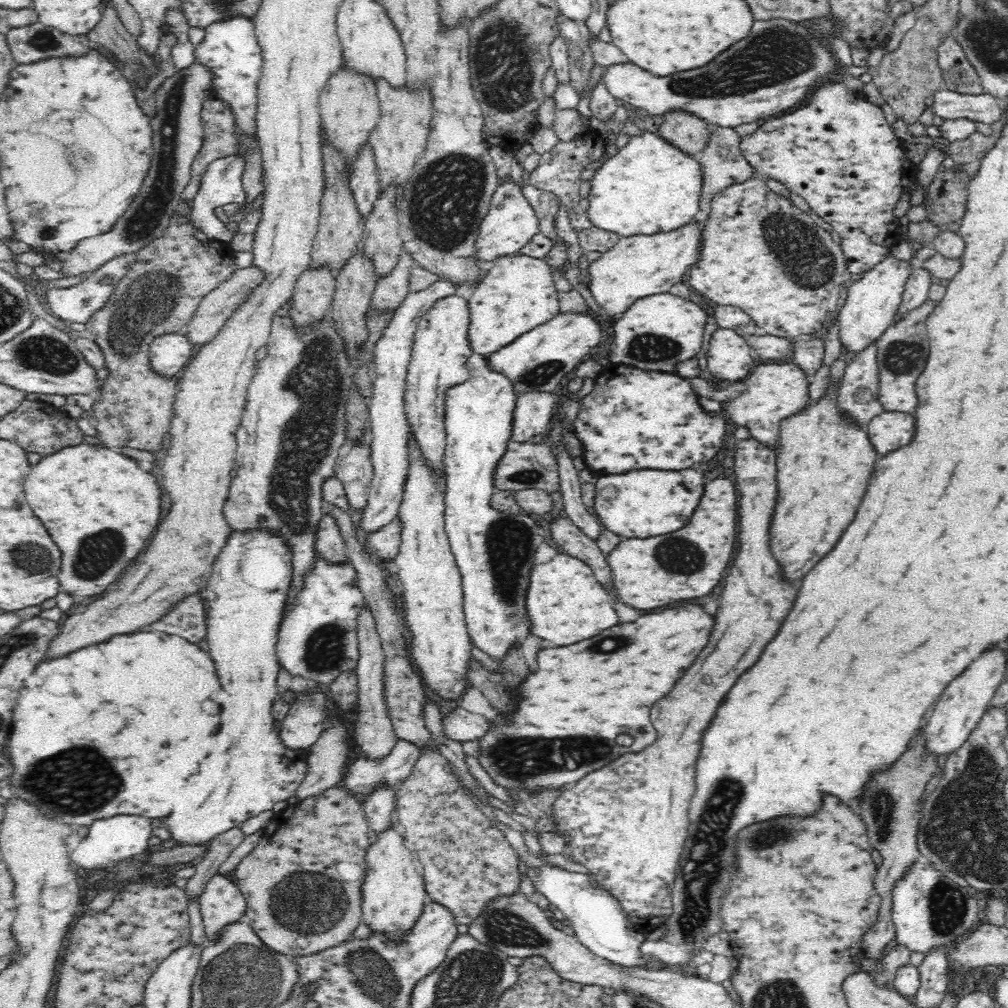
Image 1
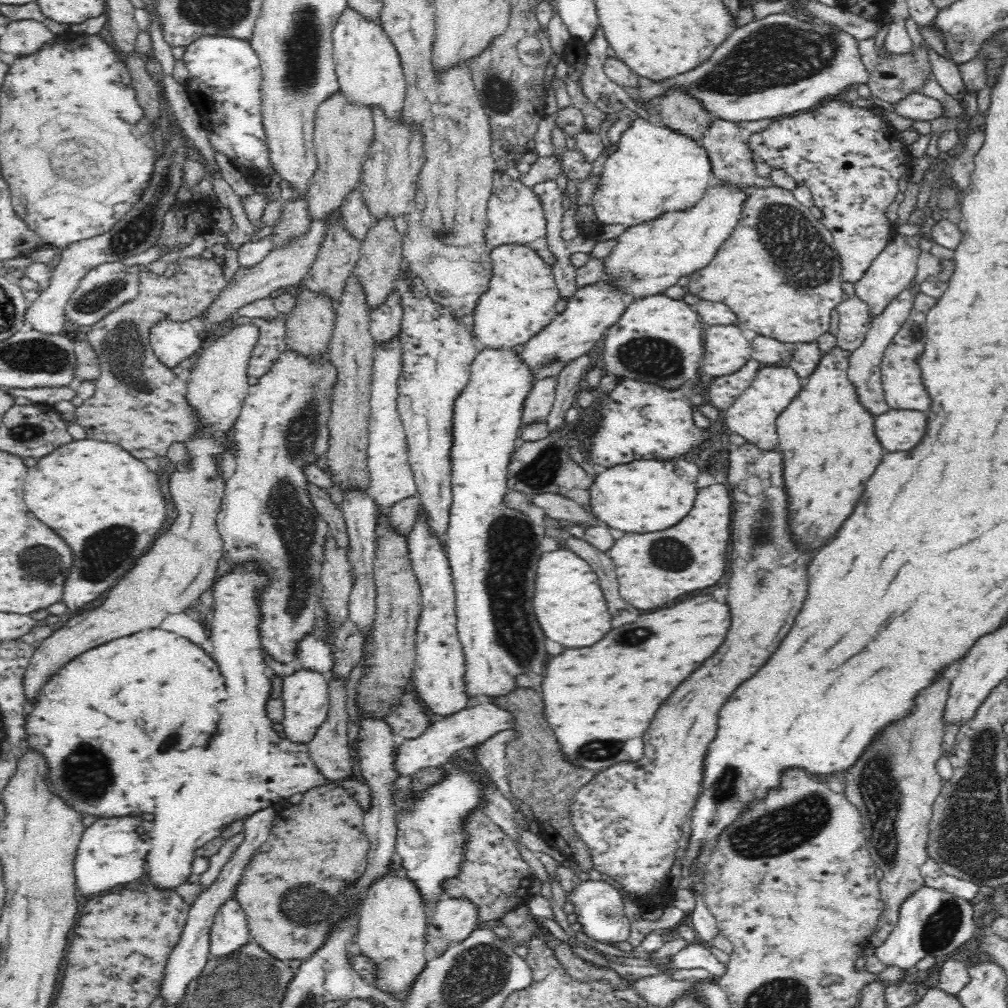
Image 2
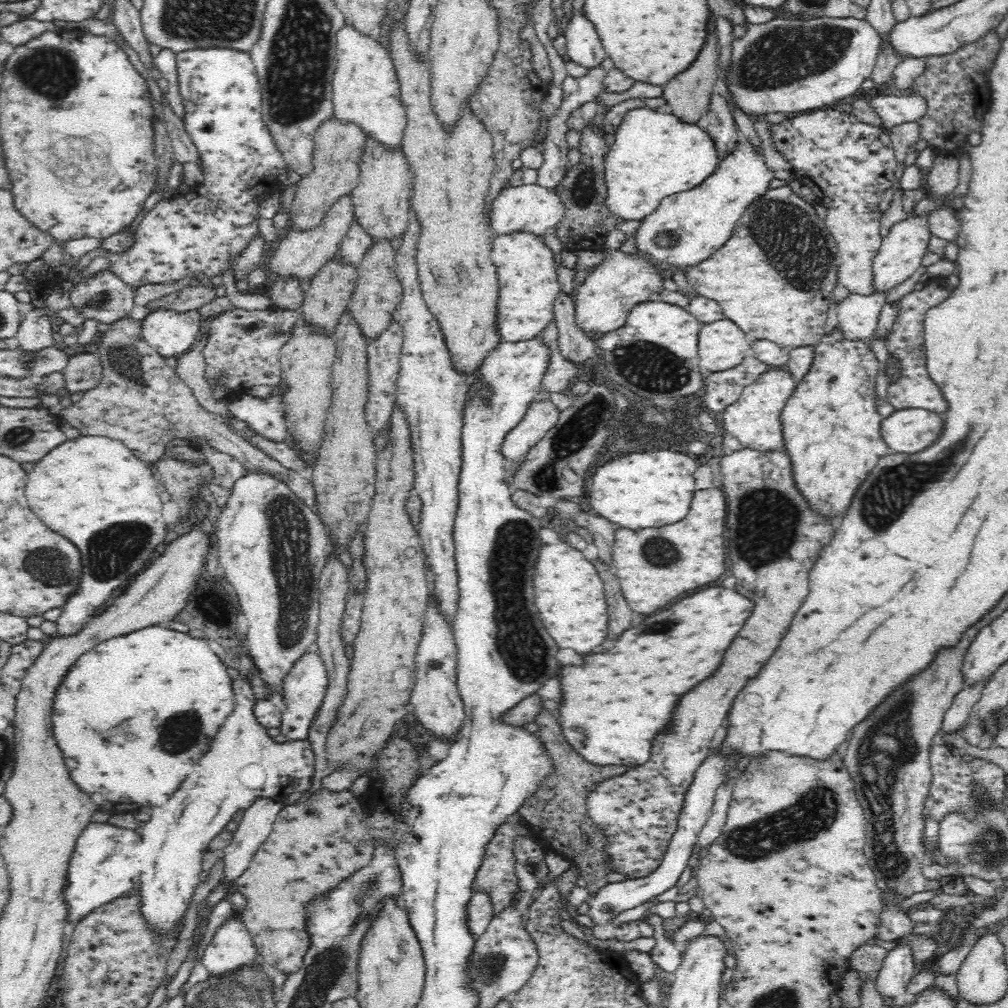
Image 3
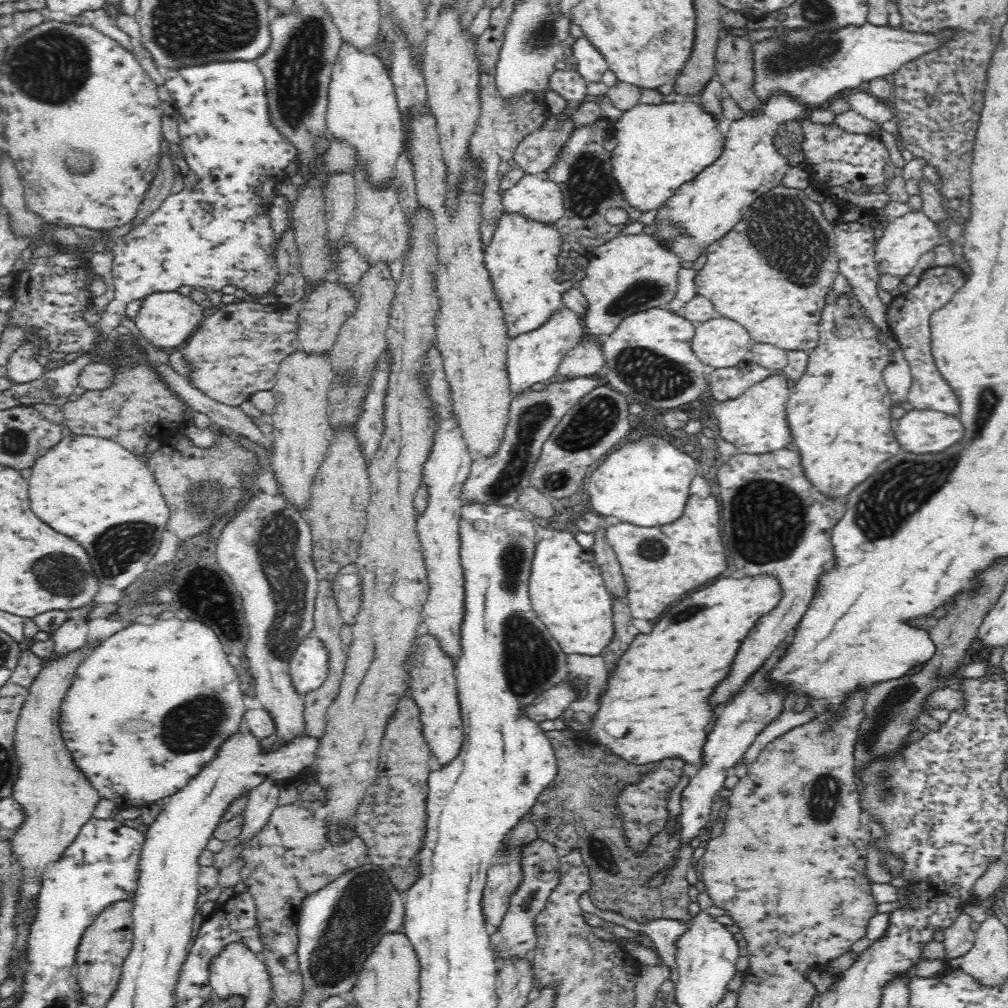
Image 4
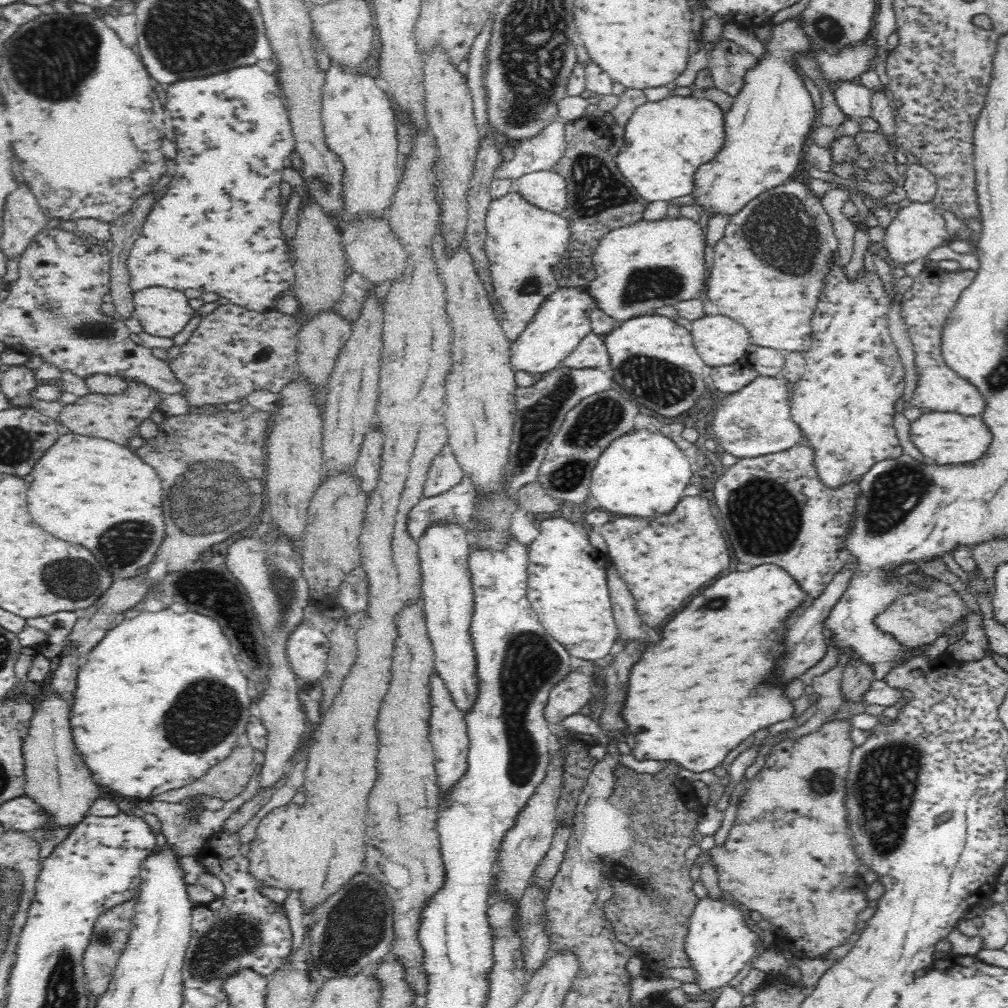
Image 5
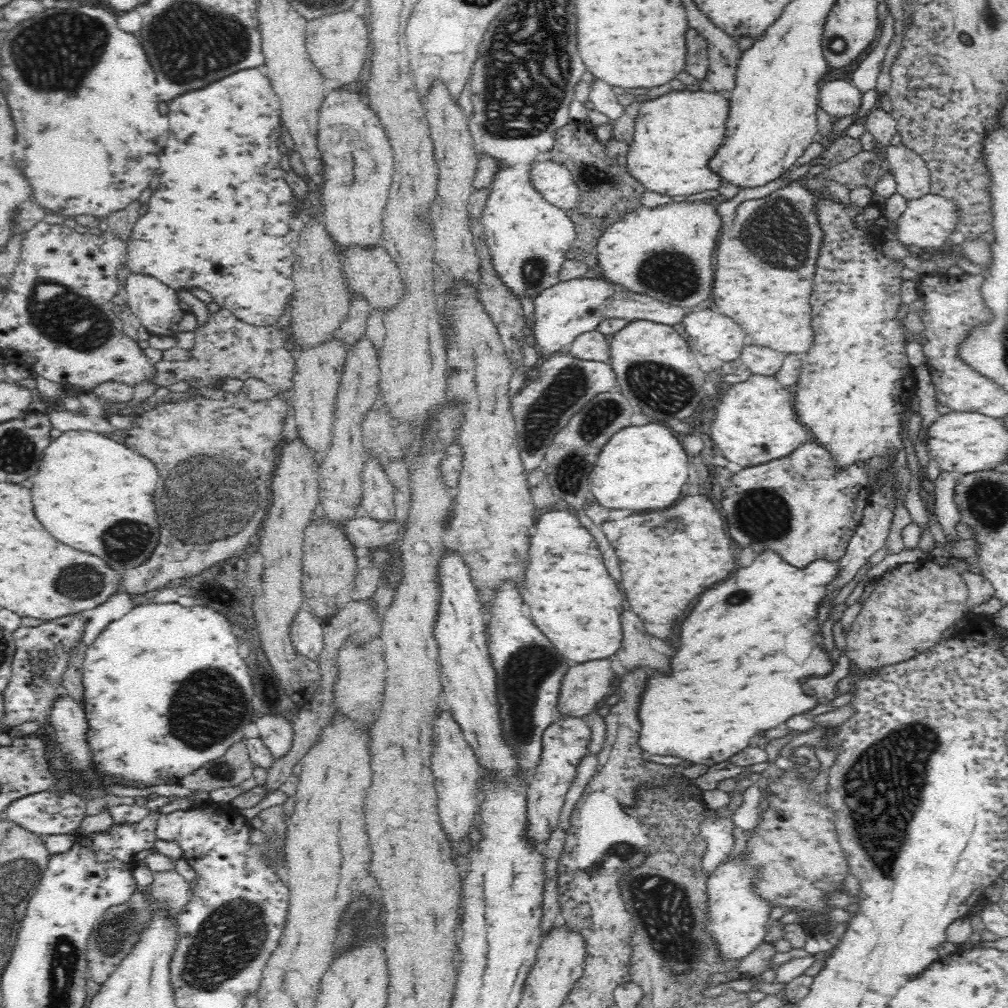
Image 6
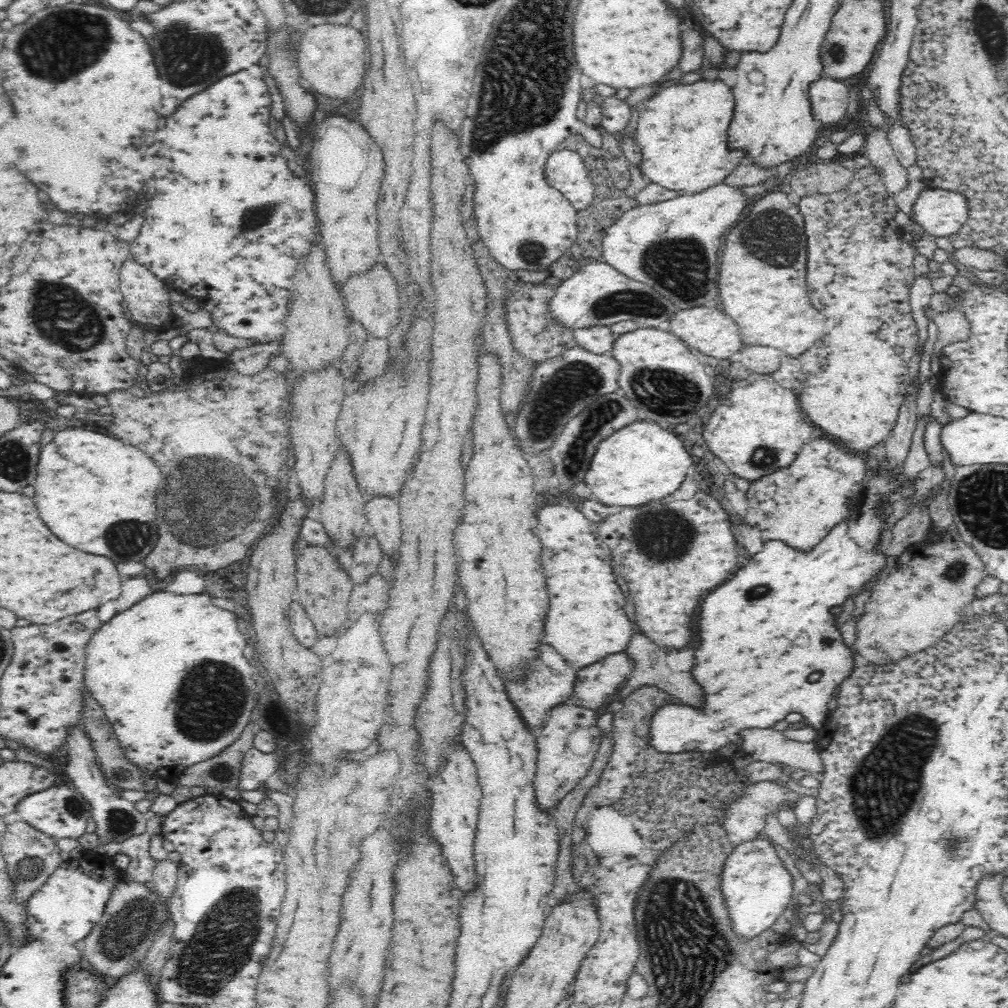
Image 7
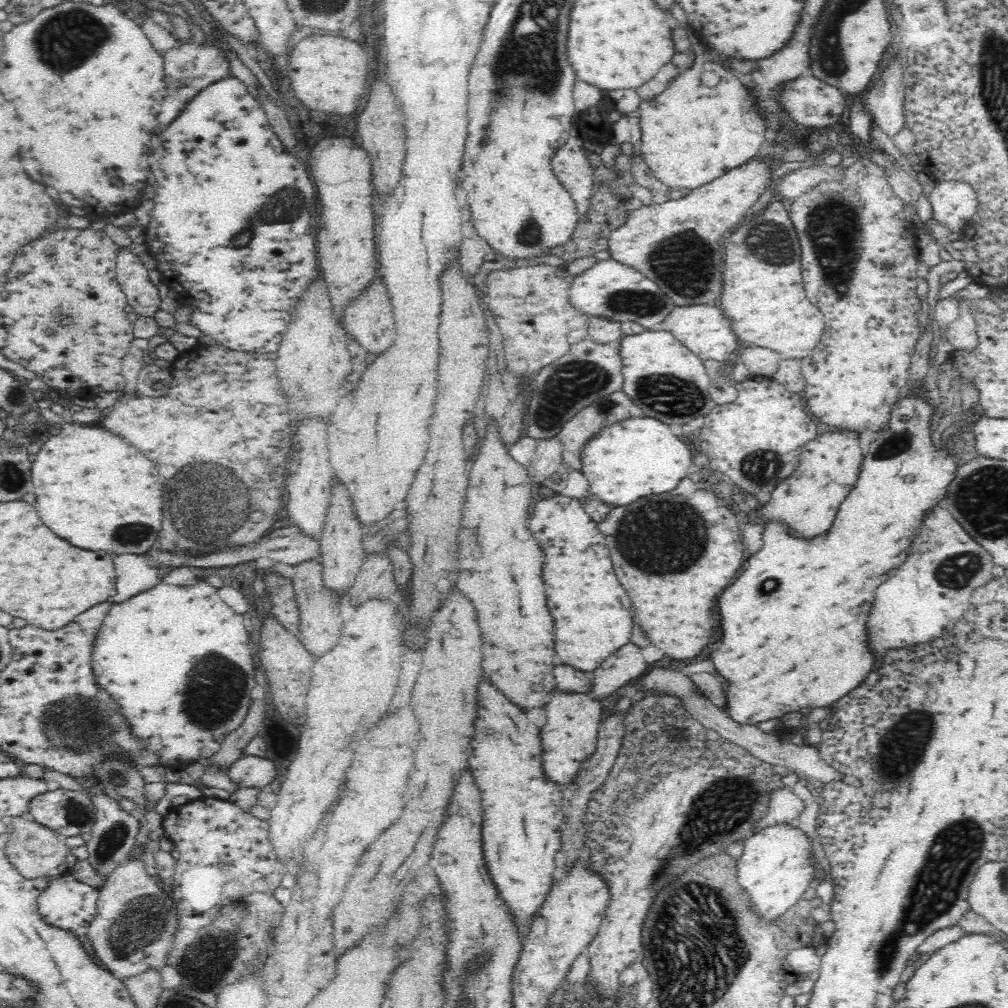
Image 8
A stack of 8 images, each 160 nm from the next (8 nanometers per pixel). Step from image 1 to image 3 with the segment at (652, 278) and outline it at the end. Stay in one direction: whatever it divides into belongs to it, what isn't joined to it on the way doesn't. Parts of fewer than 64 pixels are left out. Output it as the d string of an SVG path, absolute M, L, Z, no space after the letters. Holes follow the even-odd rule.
M741 135L710 176L690 190L666 196L653 213L643 218L633 234L638 251L652 255L664 270L670 266L683 268L700 264L732 236L734 225L749 205L770 190L772 180L774 172L766 166L762 152Z

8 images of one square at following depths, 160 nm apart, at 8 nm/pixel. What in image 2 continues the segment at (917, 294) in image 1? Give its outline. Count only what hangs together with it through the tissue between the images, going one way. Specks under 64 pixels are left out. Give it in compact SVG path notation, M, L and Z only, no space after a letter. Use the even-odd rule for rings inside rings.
M916 290L902 291L896 298L893 298L884 310L873 317L873 323L866 334L866 339L862 345L853 351L851 357L849 377L852 383L858 387L858 399L865 408L870 408L869 412L875 416L885 414L890 411L890 406L886 403L885 392L881 383L881 363L888 346L894 339L894 335L902 328L907 320L910 309L912 308L914 293Z

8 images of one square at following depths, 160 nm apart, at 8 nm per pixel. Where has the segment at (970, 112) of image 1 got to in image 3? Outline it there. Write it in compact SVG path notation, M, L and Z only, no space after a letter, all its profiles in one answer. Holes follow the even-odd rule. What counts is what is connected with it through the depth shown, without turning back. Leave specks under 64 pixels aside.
M912 94L912 96L894 96L894 95L880 95L872 98L868 102L868 106L872 108L872 112L882 120L882 127L886 130L902 124L903 122L916 122L918 117L921 117L926 110L925 100L919 94Z

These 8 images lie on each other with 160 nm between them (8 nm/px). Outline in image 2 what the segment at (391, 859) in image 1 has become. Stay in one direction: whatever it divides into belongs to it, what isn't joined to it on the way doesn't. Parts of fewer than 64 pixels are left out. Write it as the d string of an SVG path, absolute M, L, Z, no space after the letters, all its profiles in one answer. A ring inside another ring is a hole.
M396 859L390 866L390 874L378 880L362 899L358 932L359 954L374 963L373 982L370 984L384 994L392 994L396 1002L406 1003L410 988L426 969L426 915L422 897L409 882L398 874L400 864Z

